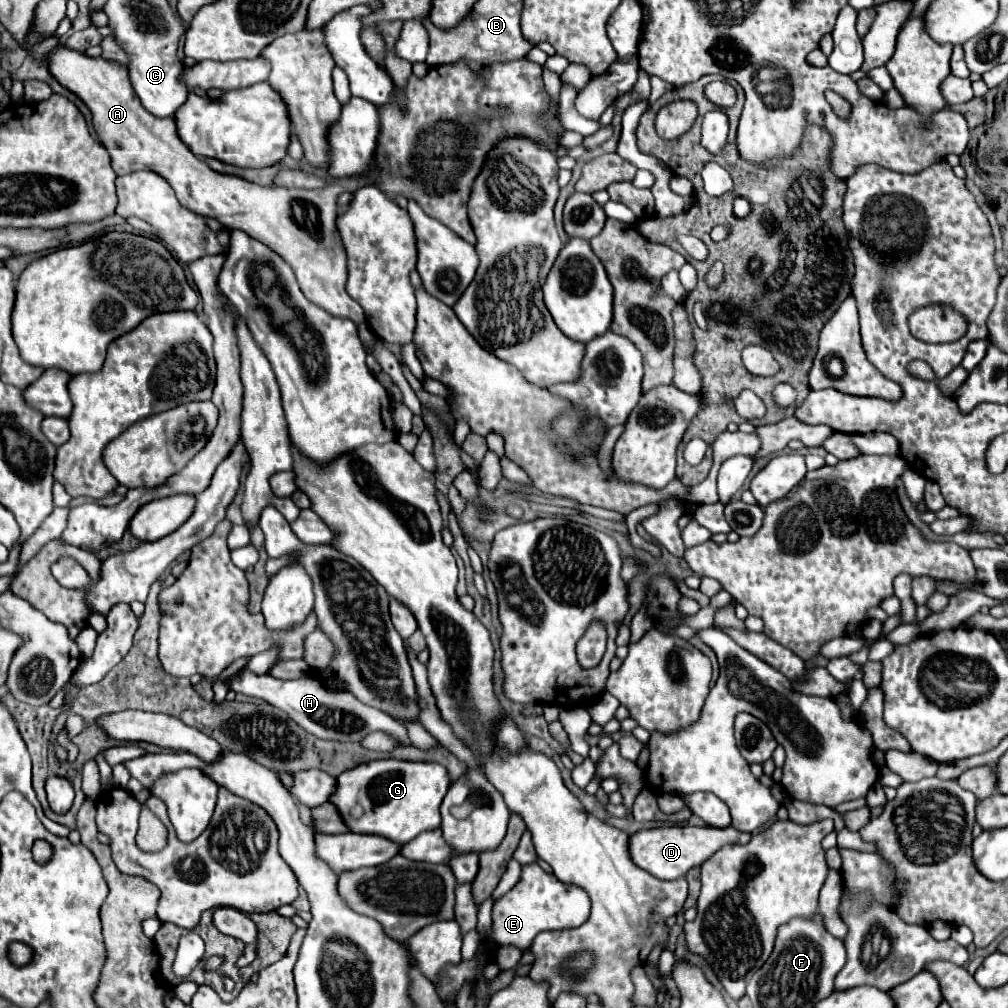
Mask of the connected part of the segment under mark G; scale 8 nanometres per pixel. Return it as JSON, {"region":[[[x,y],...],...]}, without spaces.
{"region":[[[380,759],[340,773],[336,777],[336,791],[332,793],[330,803],[336,805],[350,831],[380,835],[404,845],[416,835],[440,827],[438,809],[448,785],[450,779],[446,769],[436,763]]]}

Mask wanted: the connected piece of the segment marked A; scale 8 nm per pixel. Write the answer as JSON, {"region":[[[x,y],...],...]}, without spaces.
{"region":[[[50,37],[28,51],[36,57],[46,57],[50,73],[88,105],[94,117],[94,129],[112,157],[116,175],[126,175],[138,169],[152,169],[158,175],[164,175],[164,179],[172,183],[182,207],[204,217],[216,217],[228,225],[228,229],[242,229],[278,253],[292,267],[308,301],[330,315],[352,319],[354,323],[364,319],[364,309],[346,291],[346,249],[336,229],[336,195],[346,189],[356,189],[356,181],[332,181],[324,189],[306,191],[262,187],[236,175],[216,173],[180,141],[174,119],[160,119],[144,109],[128,83],[126,67],[114,61],[104,61],[102,57],[92,59],[80,51],[58,47],[56,37]]]}

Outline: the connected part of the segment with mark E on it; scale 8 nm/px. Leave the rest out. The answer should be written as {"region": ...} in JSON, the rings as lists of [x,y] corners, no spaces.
{"region":[[[538,863],[524,865],[520,881],[498,901],[502,903],[494,903],[492,908],[493,931],[492,939],[486,943],[488,947],[486,961],[494,957],[494,951],[500,945],[516,945],[520,949],[528,949],[532,945],[532,939],[540,931],[578,927],[590,915],[588,893],[582,887],[576,887],[572,883],[558,881],[552,873],[546,873]]]}

